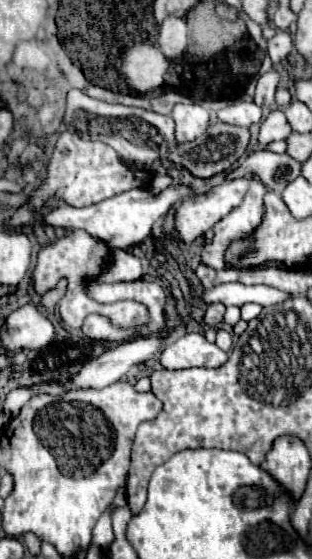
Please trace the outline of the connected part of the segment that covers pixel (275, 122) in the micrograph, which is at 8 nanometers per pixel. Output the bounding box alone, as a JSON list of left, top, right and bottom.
[258,109,292,147]

